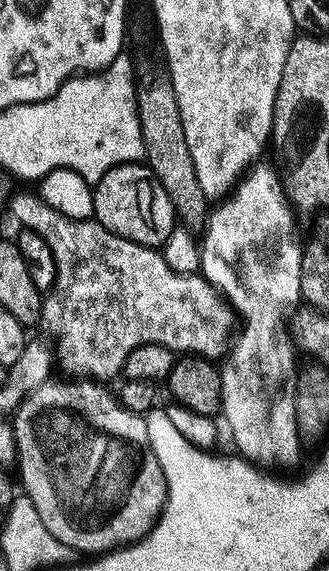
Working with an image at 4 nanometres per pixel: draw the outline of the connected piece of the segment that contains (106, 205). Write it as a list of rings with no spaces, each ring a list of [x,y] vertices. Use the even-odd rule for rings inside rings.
[[[143,163],[123,164],[110,170],[94,189],[94,219],[97,224],[110,230],[110,234],[118,234],[123,240],[143,248],[157,250],[163,249],[170,234],[174,234],[178,226],[174,202],[170,202],[170,194],[166,194],[152,169]]]

